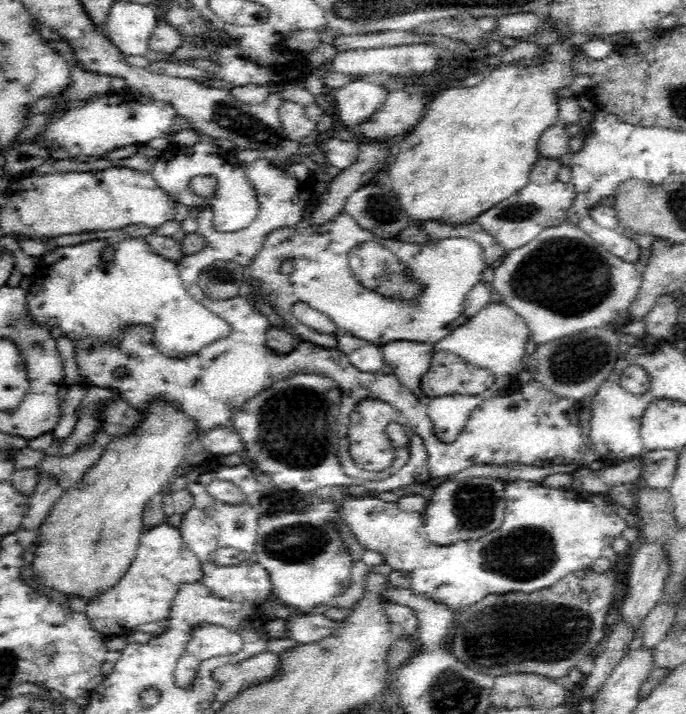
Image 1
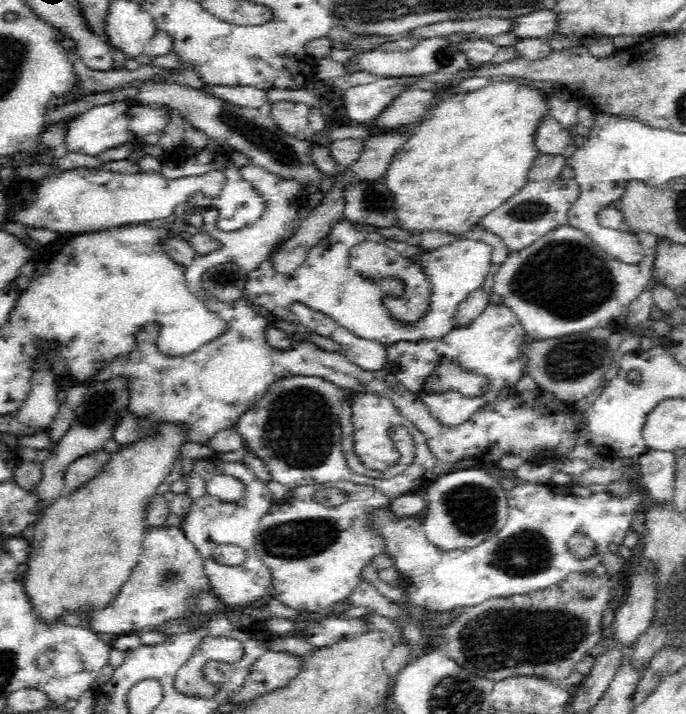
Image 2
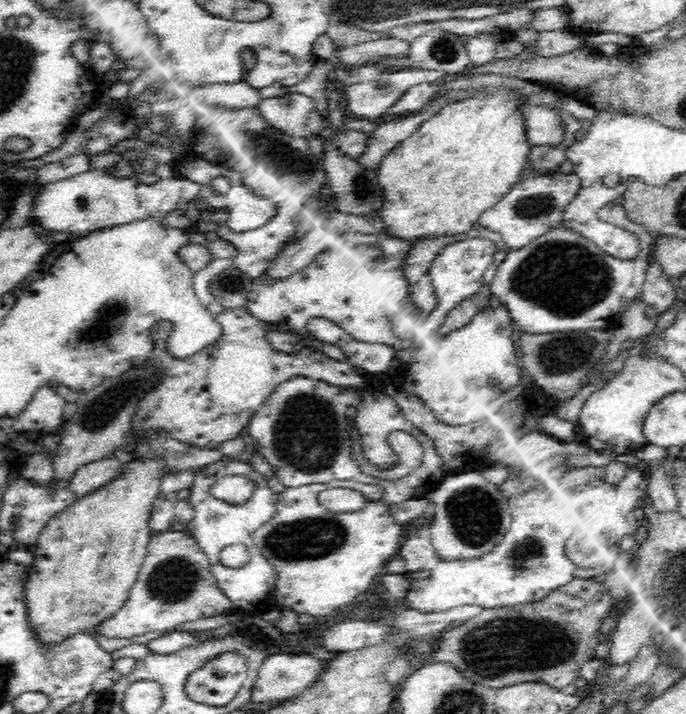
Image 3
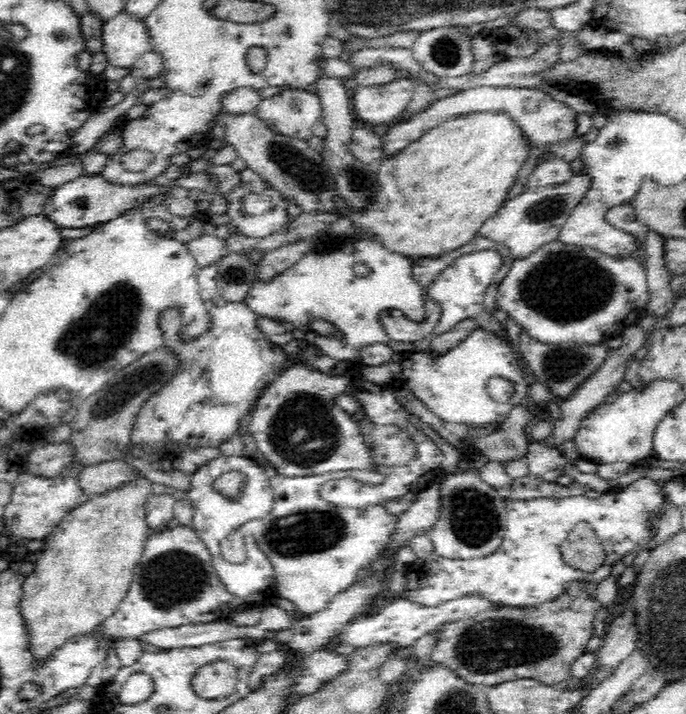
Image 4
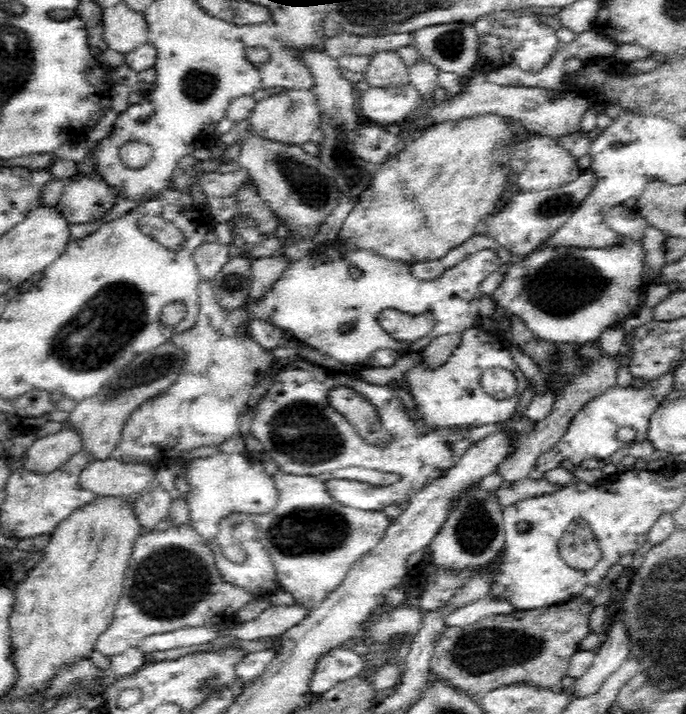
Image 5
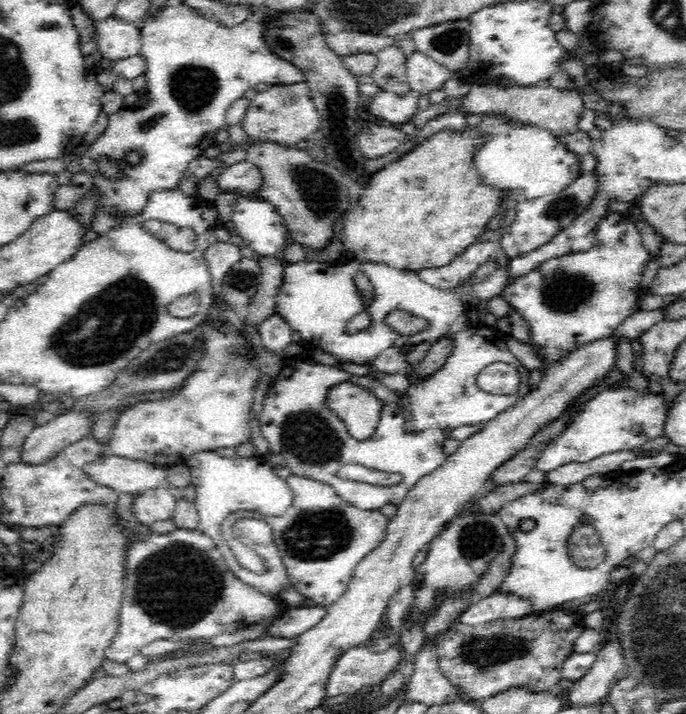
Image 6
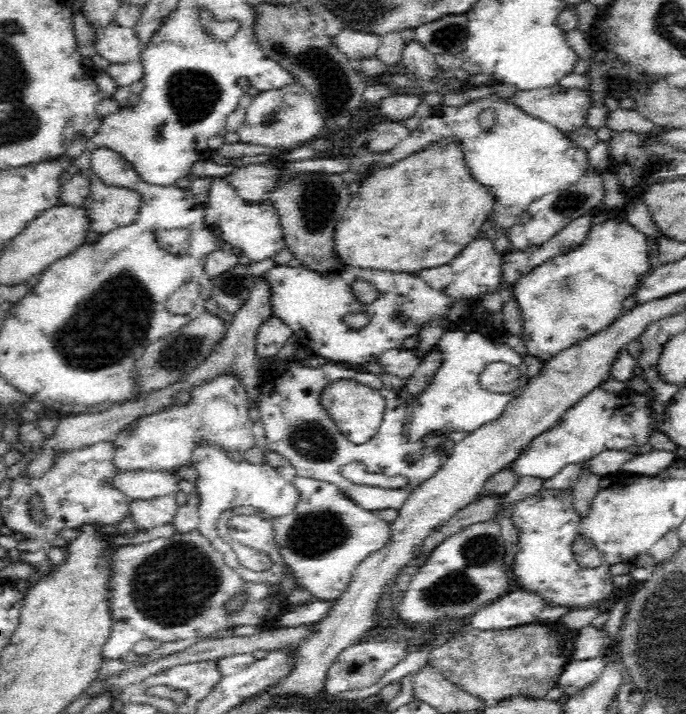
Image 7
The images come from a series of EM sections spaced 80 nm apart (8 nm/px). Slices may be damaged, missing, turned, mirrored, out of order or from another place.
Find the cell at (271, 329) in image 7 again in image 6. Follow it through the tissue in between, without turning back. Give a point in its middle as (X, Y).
(276, 335)

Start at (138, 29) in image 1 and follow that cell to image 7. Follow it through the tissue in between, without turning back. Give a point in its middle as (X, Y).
(120, 44)

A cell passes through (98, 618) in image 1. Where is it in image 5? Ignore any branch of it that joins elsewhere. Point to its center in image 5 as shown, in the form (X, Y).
(173, 583)

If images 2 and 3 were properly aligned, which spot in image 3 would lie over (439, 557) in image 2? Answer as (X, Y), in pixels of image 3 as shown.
(442, 561)

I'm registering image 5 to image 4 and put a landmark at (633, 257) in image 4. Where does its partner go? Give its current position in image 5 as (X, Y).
(633, 255)

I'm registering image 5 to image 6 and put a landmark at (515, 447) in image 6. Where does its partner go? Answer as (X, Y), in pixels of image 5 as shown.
(513, 451)

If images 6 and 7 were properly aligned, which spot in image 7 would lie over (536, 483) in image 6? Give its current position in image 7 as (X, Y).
(533, 485)

